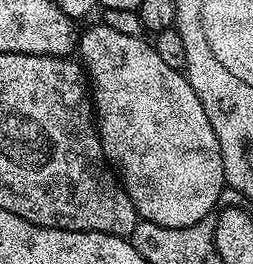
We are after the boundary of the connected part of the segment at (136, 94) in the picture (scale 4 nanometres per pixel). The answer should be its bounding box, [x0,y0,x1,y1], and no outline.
[77,24,225,228]

